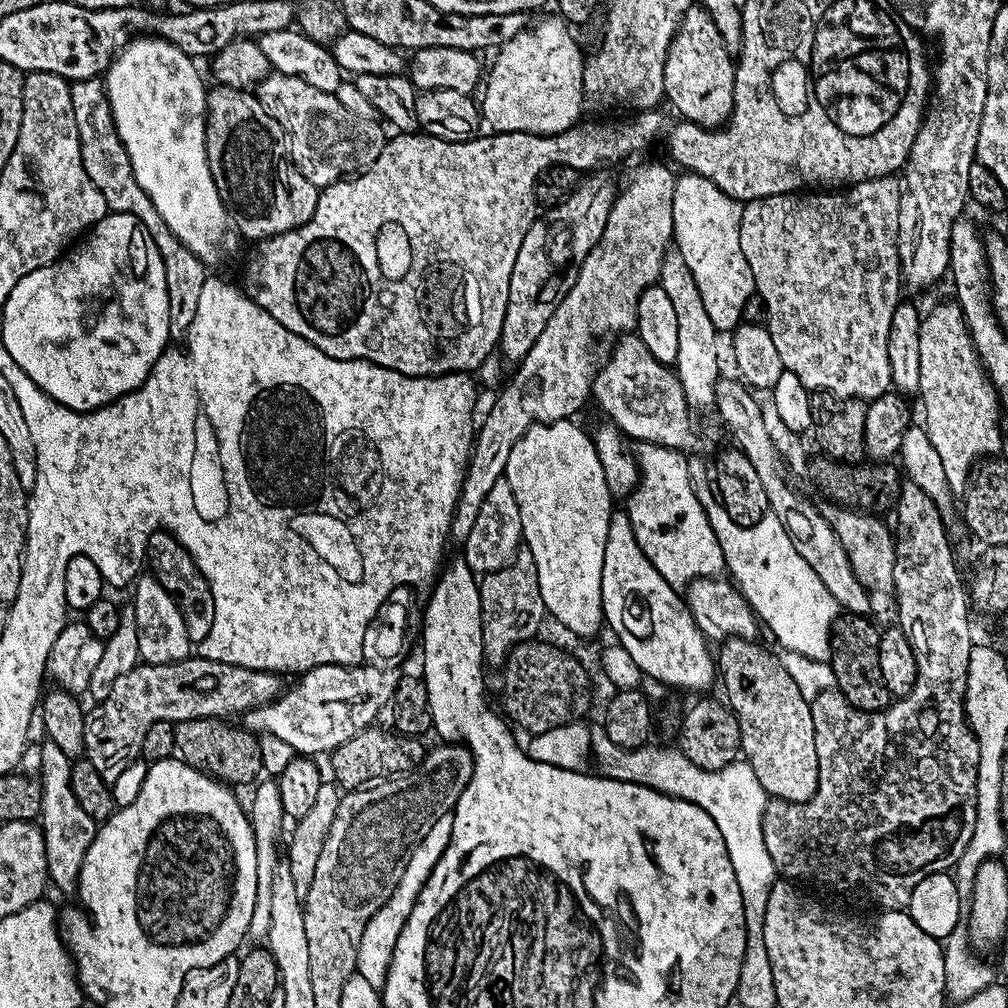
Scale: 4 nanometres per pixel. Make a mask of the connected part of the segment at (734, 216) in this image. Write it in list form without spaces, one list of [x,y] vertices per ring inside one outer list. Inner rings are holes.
[[[684,172],[677,175],[674,202],[672,203],[674,248],[682,254],[683,261],[689,266],[710,321],[720,334],[731,333],[741,323],[746,302],[756,290],[752,271],[742,254],[740,245],[741,207],[741,201],[730,198],[725,192],[718,190],[718,186],[714,186],[714,182],[710,182],[710,178],[702,178],[697,172]]]

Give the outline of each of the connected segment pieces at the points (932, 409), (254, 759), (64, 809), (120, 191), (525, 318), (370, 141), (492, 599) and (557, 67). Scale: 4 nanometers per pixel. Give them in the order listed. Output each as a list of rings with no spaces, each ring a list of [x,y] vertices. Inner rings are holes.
[[[955,301],[938,304],[923,315],[919,328],[919,349],[919,393],[924,400],[925,414],[922,422],[945,467],[947,484],[953,495],[960,496],[967,491],[974,460],[1001,453],[1002,409],[999,395],[988,381],[963,312]]]
[[[220,718],[179,721],[175,725],[175,755],[191,768],[199,768],[201,772],[207,772],[209,776],[214,776],[229,786],[251,785],[257,779],[255,776],[261,775],[263,769],[260,741],[247,728],[231,728],[228,724],[231,723]]]
[[[50,742],[41,743],[40,749],[42,750],[42,770],[38,779],[42,790],[42,806],[40,807],[38,823],[44,829],[48,875],[51,883],[57,884],[62,891],[68,892],[71,888],[73,891],[80,878],[82,862],[86,858],[86,850],[90,850],[90,842],[94,842],[96,837],[98,824],[97,821],[90,818],[90,814],[86,814],[86,810],[82,810],[82,806],[78,806],[78,798],[74,798],[74,790],[72,789],[73,761],[66,754],[62,754],[62,750],[58,750],[58,746],[54,746]]]
[[[99,79],[78,81],[71,85],[72,109],[74,122],[78,126],[78,138],[82,150],[82,166],[86,166],[86,174],[90,182],[106,198],[112,212],[125,212],[144,223],[152,233],[154,246],[158,246],[158,254],[166,270],[166,294],[170,302],[169,337],[173,341],[183,341],[188,335],[190,326],[194,326],[194,314],[198,314],[198,298],[202,291],[202,282],[210,275],[209,269],[189,250],[170,229],[164,226],[158,210],[154,210],[154,202],[138,186],[134,178],[134,170],[130,166],[130,158],[126,154],[124,144],[118,138],[118,130],[114,126],[112,111],[108,105],[108,96],[104,92],[103,83]]]
[[[589,171],[560,204],[541,211],[530,230],[526,230],[518,258],[514,258],[506,318],[502,318],[498,352],[505,361],[519,362],[526,358],[530,346],[534,346],[542,330],[546,330],[550,314],[558,310],[562,298],[566,298],[574,286],[586,254],[590,254],[602,238],[618,191],[618,183],[608,172],[611,171]]]
[[[272,70],[265,80],[256,85],[254,94],[262,102],[266,114],[270,114],[283,126],[284,135],[290,145],[292,163],[318,190],[335,180],[343,180],[367,170],[378,158],[378,154],[382,154],[386,135],[384,136],[383,130],[379,128],[381,125],[376,120],[359,120],[354,114],[350,114],[350,110],[346,110],[346,106],[338,102],[334,92],[317,90],[310,86],[310,82],[302,82],[302,78]]]
[[[527,546],[521,547],[512,561],[502,570],[486,572],[479,577],[480,601],[482,602],[482,638],[484,639],[484,659],[489,669],[503,669],[513,648],[535,637],[540,623],[546,620],[546,609],[542,602],[542,590],[538,586],[538,566],[534,566],[534,554]]]
[[[559,14],[548,16],[545,20],[529,23],[527,28],[523,28],[518,34],[514,34],[514,38],[510,38],[510,42],[506,42],[495,53],[496,65],[492,68],[492,73],[487,73],[486,83],[484,88],[484,101],[479,101],[478,107],[480,114],[485,125],[489,124],[489,129],[492,132],[534,132],[537,134],[555,134],[557,132],[565,132],[571,128],[573,124],[581,119],[580,111],[585,111],[586,105],[584,103],[584,66],[586,63],[585,53],[580,53],[580,48],[576,45],[576,40],[572,37],[573,29],[570,27],[567,20]]]

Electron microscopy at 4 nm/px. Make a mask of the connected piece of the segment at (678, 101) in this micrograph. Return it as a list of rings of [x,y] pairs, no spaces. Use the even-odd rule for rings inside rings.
[[[699,6],[689,8],[666,54],[664,95],[667,103],[672,103],[689,124],[711,129],[721,127],[727,124],[734,106],[735,77],[733,53],[723,44],[710,14]]]

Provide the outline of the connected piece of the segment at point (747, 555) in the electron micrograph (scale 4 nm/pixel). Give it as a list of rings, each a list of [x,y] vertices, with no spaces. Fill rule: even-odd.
[[[716,502],[708,508],[710,530],[714,530],[714,538],[722,546],[724,567],[727,575],[748,600],[749,606],[758,617],[759,623],[772,631],[772,636],[781,644],[781,649],[797,652],[806,658],[827,661],[832,655],[832,623],[841,615],[842,609],[836,599],[822,586],[822,578],[810,570],[810,566],[802,559],[802,554],[794,550],[794,542],[790,542],[790,534],[782,526],[782,522],[774,515],[763,516],[759,524],[754,526],[738,526],[730,514]]]

